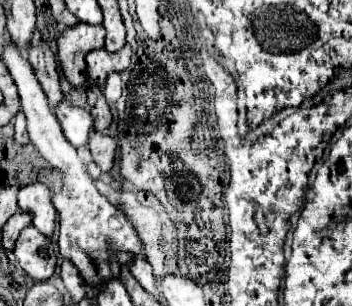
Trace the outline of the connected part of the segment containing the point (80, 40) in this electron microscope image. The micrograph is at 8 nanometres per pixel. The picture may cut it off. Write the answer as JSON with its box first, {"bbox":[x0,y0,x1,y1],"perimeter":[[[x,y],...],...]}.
{"bbox":[58,22,104,86],"perimeter":[[[78,22],[66,28],[58,38],[58,60],[62,74],[72,86],[82,86],[88,82],[84,56],[96,48],[104,48],[104,26],[90,26]]]}

